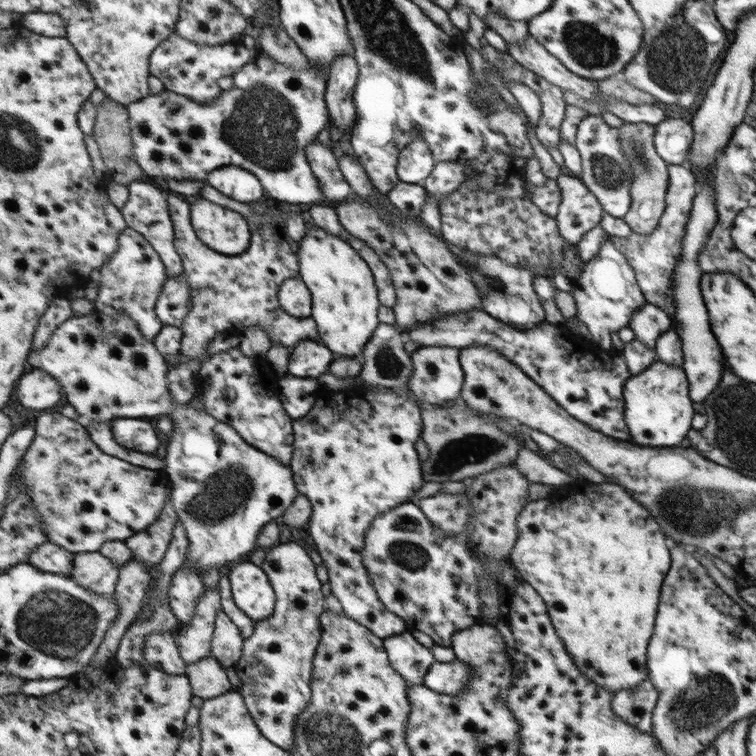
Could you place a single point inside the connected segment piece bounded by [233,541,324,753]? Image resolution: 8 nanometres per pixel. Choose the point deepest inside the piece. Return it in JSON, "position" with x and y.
{"position":[275,668]}

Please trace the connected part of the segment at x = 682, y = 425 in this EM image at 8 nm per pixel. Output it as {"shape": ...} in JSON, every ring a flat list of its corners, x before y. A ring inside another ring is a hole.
{"shape":[[656,360,651,366,648,366,640,375,630,376,624,385,624,419,631,430,631,442,647,447,676,447,684,438,686,432,690,432,690,422,692,416,696,414,692,406,690,395,690,382,683,368,671,366,666,362]]}

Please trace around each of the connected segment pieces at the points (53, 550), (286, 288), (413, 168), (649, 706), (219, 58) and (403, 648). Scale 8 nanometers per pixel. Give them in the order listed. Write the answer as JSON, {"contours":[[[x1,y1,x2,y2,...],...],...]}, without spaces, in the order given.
{"contours":[[[46,542,39,550,32,552,30,563,44,572,70,575,76,569,76,553,60,544]],[[300,276,290,278,280,285,277,295,281,310,298,319,309,319,314,308,314,300,308,286]],[[414,130,414,140,404,150,400,150,396,166,399,180,413,185,418,185,432,172,435,160,418,130]],[[646,677,640,685,618,691,612,698,612,710,636,729,648,733,653,730,654,710,658,700,658,688]],[[175,32,165,40,152,55,151,71,164,81,168,91,192,99,196,104,210,104,224,92,218,86,218,80,224,76,231,77,242,66,251,61,253,51,248,50,240,37,221,45,196,44]],[[407,631,388,637,385,645,391,665,403,675,406,682,424,684,424,675,435,661,431,651,426,650,413,633]]]}

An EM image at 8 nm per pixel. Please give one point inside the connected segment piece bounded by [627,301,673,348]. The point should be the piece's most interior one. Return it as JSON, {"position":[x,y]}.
{"position":[648,324]}

